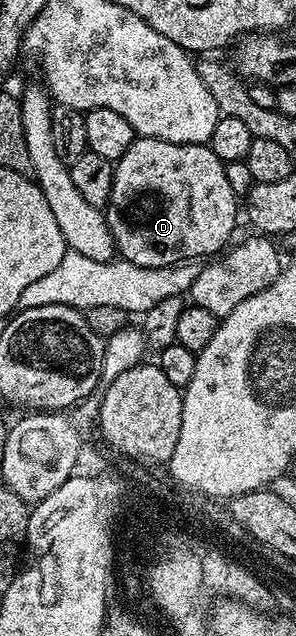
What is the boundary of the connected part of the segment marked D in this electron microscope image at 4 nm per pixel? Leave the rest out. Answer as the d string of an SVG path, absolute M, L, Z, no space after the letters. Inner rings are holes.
M135 136L132 147L124 151L119 161L114 162L114 179L112 181L112 195L110 204L105 206L105 217L108 227L111 229L112 239L117 256L123 261L130 261L140 267L168 267L177 261L192 261L195 259L210 259L221 254L231 244L230 236L234 233L234 224L240 221L240 198L234 194L228 183L228 175L223 161L211 151L209 144L204 145L181 145L165 141L159 137Z

